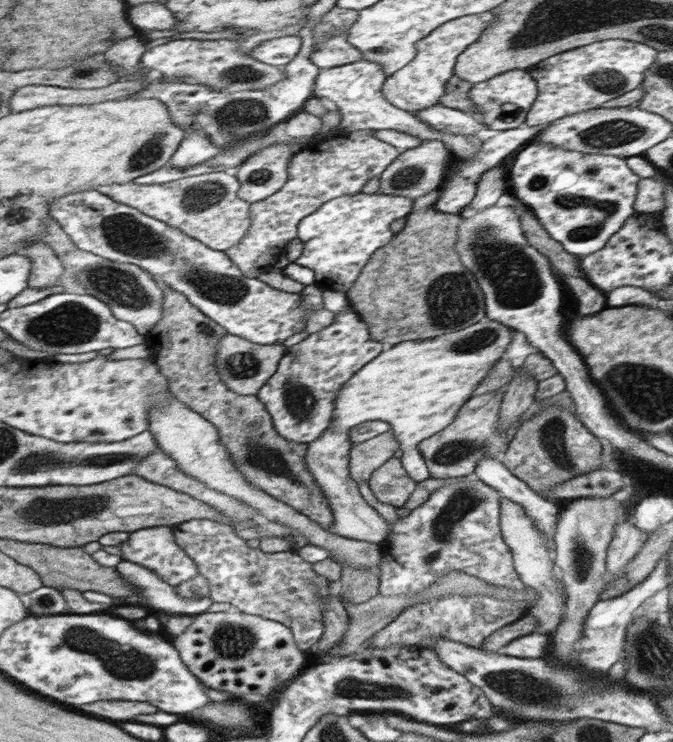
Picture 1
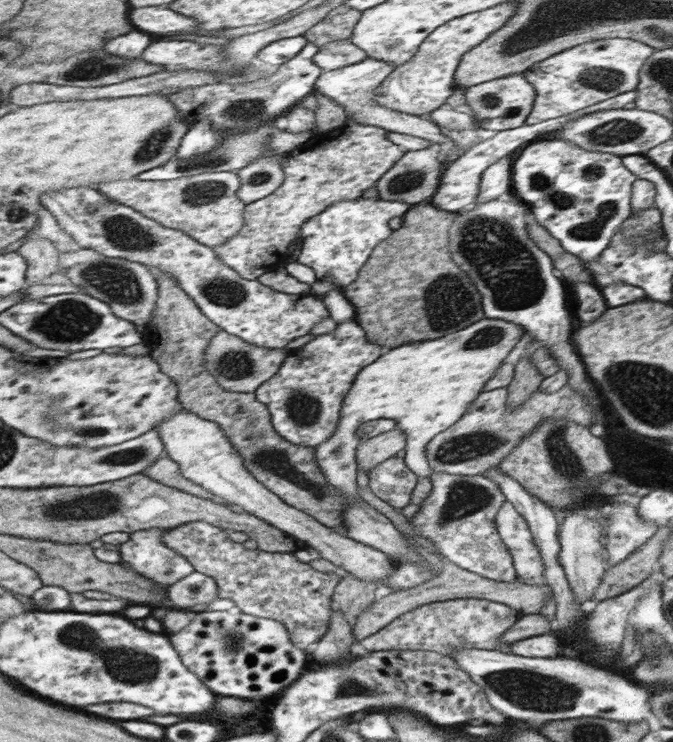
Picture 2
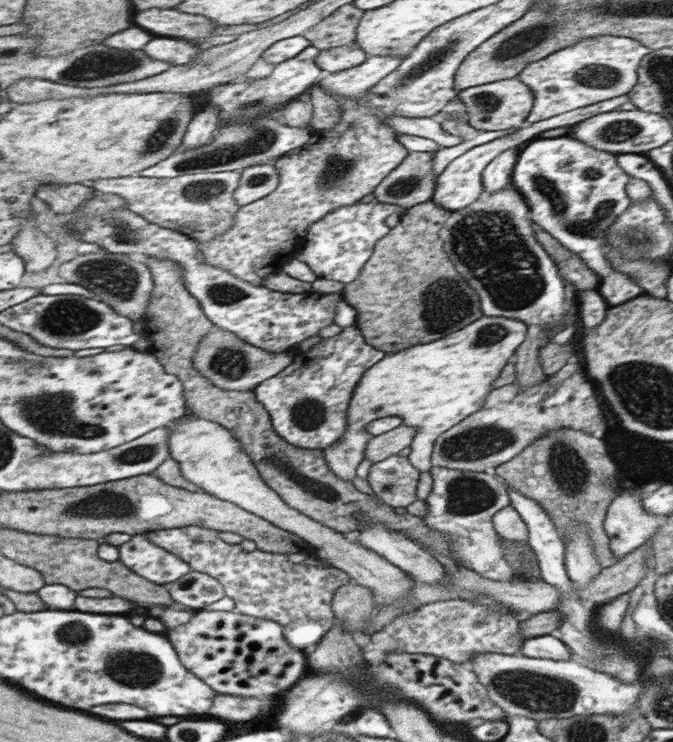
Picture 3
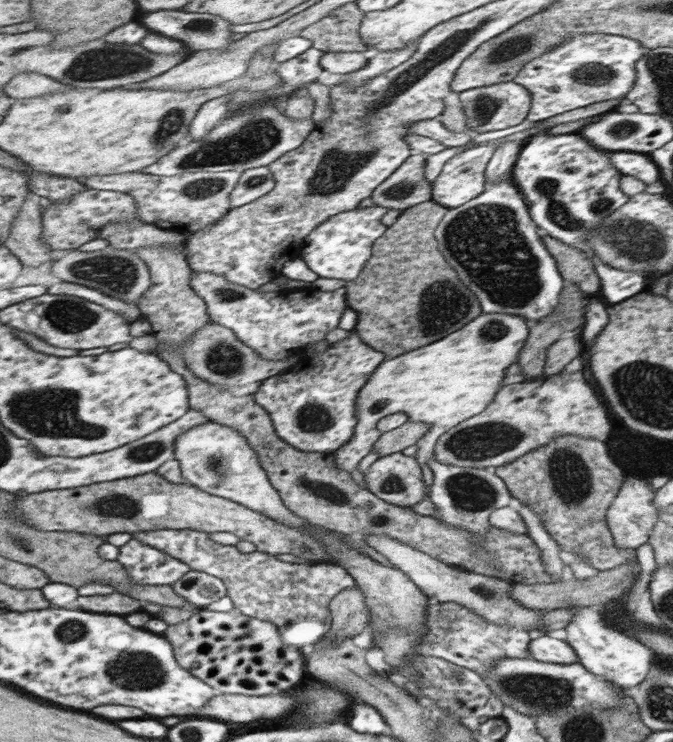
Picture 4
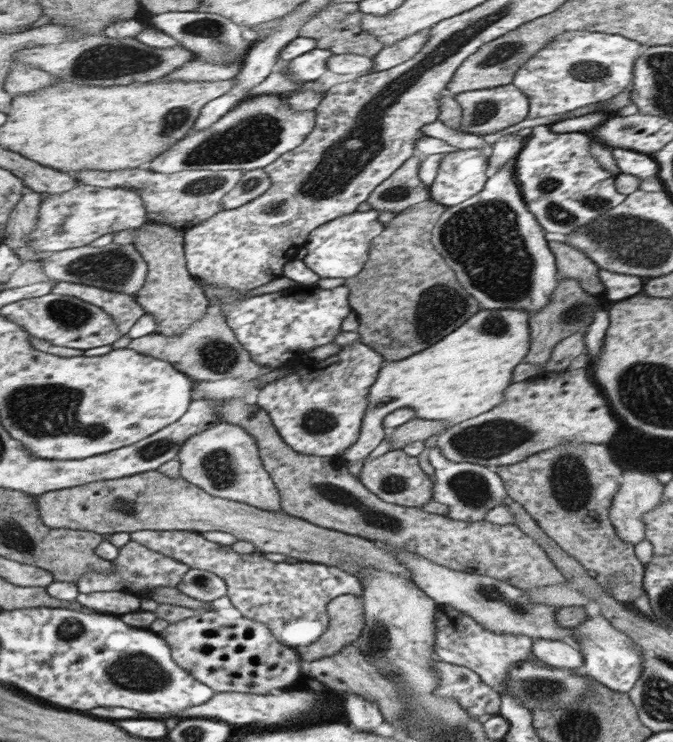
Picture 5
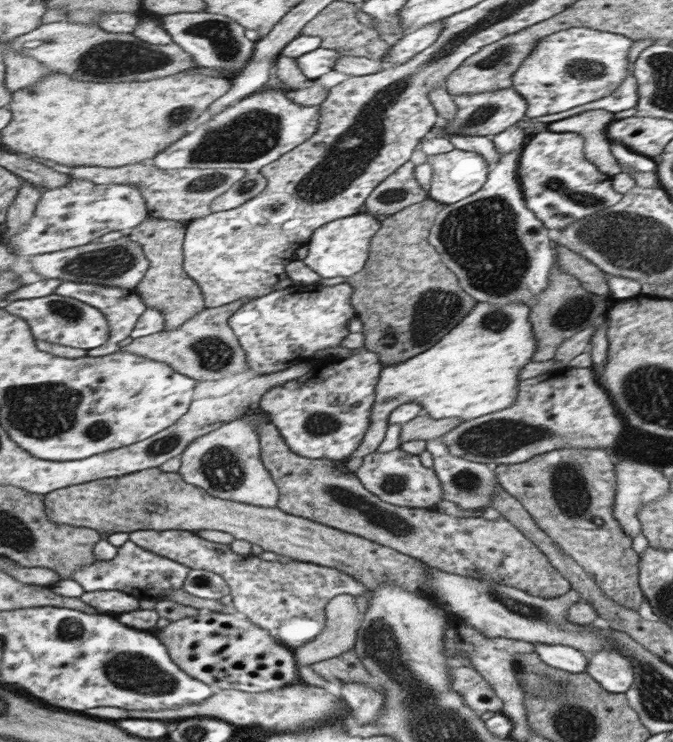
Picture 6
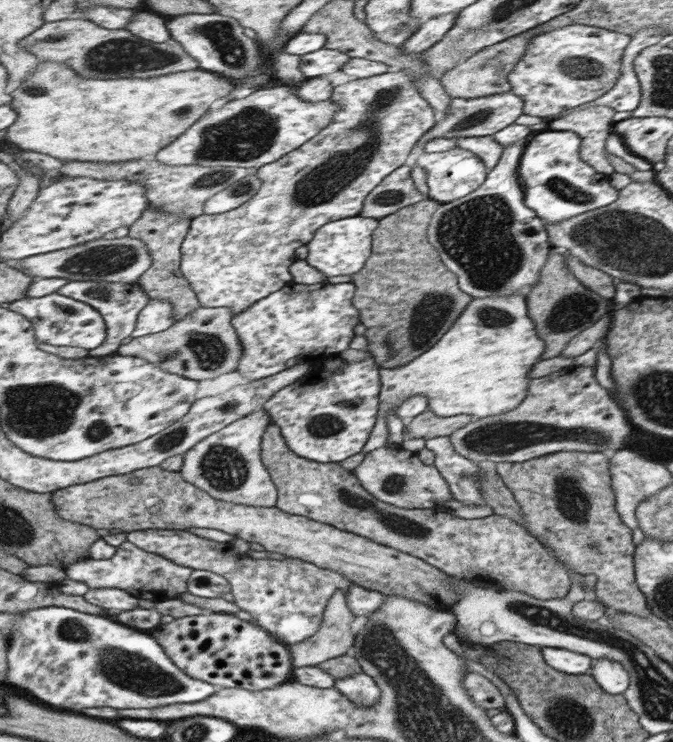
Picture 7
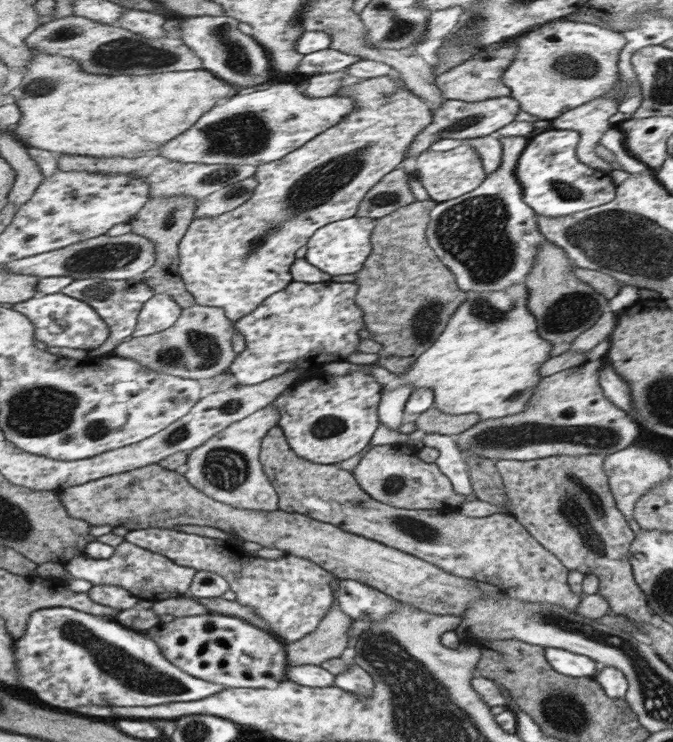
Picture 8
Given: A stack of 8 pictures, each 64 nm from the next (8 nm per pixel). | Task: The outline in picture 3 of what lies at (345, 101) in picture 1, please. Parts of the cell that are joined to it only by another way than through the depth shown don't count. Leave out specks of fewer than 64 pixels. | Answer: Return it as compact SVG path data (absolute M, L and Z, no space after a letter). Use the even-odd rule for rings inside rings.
M368 56L354 68L329 73L317 86L325 88L332 96L340 95L361 99L379 80L390 74L402 62L399 56ZM393 114L392 116L385 116L383 119L392 128L395 128L400 135L427 138L438 143L442 148L450 148L464 142L463 137L454 136L452 133L446 132L435 117L408 118Z

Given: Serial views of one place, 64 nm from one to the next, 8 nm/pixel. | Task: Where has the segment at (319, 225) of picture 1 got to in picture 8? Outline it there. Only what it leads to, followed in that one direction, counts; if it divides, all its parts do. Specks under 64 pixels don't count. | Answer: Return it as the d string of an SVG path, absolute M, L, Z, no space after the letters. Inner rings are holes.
M352 217L322 226L309 240L305 260L312 267L319 268L321 272L331 277L356 274L358 270L364 270L362 266L370 254L372 228L374 228L374 219L366 217Z

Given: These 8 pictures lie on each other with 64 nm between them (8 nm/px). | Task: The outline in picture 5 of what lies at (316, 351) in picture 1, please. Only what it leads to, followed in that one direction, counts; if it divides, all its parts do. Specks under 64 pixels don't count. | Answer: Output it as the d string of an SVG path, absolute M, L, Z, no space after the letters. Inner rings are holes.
M357 340L342 346L334 356L314 362L310 369L272 381L260 390L256 404L272 416L277 431L296 452L340 457L361 436L369 392L385 363L382 353Z

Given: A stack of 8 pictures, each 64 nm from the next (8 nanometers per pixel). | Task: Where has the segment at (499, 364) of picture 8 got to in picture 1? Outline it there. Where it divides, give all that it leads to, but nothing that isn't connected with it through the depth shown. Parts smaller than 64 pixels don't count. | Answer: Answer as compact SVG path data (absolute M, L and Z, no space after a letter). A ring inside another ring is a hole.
M491 321L474 324L470 328L464 328L460 332L452 332L448 336L436 336L432 340L408 340L404 344L398 344L398 346L382 352L382 356L378 356L378 360L372 360L370 364L365 364L366 368L362 368L362 372L358 372L358 376L352 376L354 380L350 380L350 384L346 384L338 393L332 426L325 431L320 439L307 443L305 463L333 509L334 523L324 526L327 531L347 539L373 542L378 544L380 548L386 547L386 542L391 537L391 524L388 524L379 513L374 512L373 508L366 503L350 472L349 452L354 445L351 444L349 437L350 430L361 422L375 420L388 422L394 431L396 440L401 444L401 463L406 472L418 483L429 480L432 473L429 471L425 457L422 456L420 444L432 435L436 435L437 432L444 431L457 418L461 408L471 399L470 395L474 393L480 382L486 379L491 368L503 358L506 348L512 342L512 331L512 327Z

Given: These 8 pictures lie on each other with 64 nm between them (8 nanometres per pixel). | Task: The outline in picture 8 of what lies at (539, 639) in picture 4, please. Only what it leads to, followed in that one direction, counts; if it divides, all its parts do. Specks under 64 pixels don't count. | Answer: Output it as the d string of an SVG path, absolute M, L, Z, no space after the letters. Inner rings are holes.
M546 648L545 656L555 670L574 678L584 676L595 678L600 665L589 656L579 655L563 648Z

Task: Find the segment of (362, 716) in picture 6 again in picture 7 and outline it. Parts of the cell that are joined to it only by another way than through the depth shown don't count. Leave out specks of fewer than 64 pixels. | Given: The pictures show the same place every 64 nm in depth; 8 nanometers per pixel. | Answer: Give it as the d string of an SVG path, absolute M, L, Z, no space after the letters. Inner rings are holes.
M364 671L336 679L334 686L344 696L347 696L348 700L354 700L354 704L361 707L373 707L373 704L377 703L381 691L376 681Z

